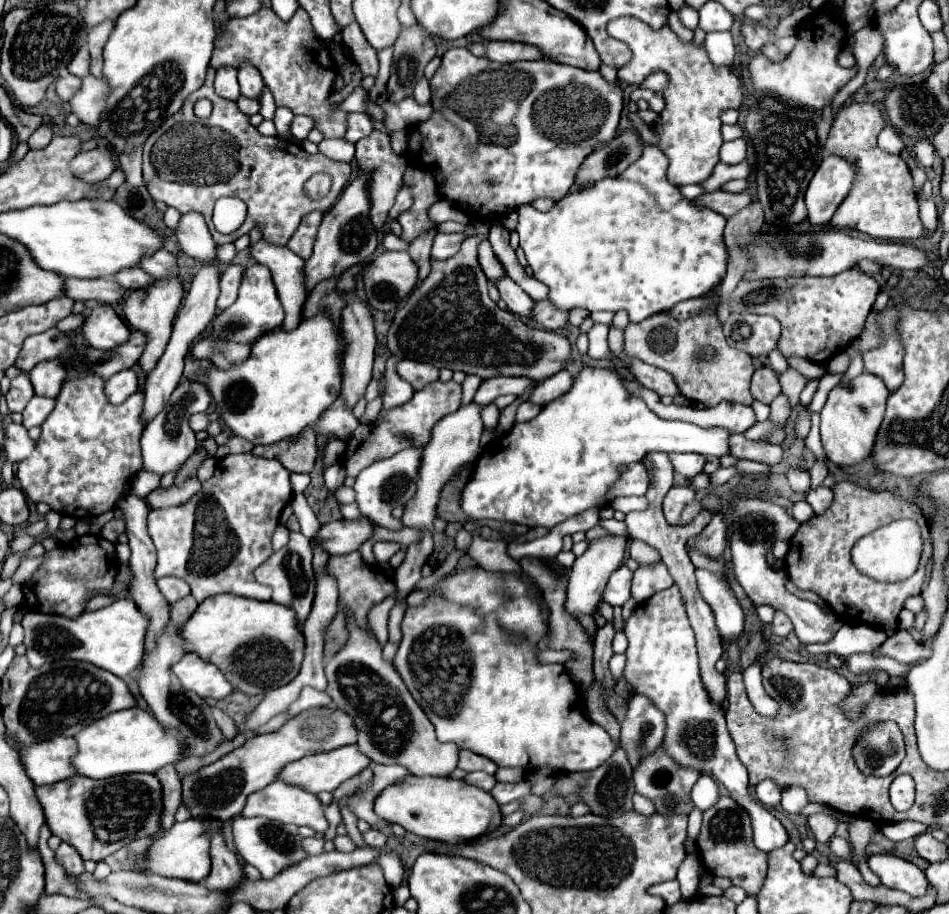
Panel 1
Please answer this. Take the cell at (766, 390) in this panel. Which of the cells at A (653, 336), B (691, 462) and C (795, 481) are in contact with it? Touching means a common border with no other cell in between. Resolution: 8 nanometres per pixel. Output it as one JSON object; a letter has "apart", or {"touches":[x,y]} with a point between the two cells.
{"A":{"touches":[750,386]},"B":"apart","C":"apart"}

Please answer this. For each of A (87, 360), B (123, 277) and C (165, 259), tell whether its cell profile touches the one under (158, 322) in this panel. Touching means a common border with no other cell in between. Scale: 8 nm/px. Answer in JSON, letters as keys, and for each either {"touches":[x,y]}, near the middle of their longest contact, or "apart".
{"A":{"touches":[145,342]},"B":{"touches":[142,287]},"C":{"touches":[167,278]}}

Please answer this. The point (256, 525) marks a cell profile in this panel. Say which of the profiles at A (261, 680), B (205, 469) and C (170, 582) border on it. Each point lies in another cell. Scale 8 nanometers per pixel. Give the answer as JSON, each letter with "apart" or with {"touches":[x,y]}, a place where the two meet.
{"A":{"touches":[237,595]},"B":{"touches":[213,472]},"C":{"touches":[180,578]}}

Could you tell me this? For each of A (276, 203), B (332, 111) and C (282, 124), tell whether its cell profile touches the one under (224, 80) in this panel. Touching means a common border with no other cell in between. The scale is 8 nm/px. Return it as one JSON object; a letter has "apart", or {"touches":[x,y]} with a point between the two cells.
{"A":{"touches":[215,90]},"B":{"touches":[227,65]},"C":"apart"}

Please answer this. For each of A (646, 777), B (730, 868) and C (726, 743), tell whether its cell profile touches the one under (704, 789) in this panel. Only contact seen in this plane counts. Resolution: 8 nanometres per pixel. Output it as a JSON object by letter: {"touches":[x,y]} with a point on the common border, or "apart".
{"A":{"touches":[691,790]},"B":{"touches":[713,804]},"C":{"touches":[710,775]}}

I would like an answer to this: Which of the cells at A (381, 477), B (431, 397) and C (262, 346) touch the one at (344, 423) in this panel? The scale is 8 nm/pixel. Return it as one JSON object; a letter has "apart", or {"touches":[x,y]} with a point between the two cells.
{"A":"apart","B":{"touches":[352,431]},"C":{"touches":[323,412]}}

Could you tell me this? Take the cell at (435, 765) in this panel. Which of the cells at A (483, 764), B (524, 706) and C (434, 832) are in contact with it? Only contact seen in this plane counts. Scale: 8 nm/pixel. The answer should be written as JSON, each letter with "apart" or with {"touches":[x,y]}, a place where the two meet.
{"A":{"touches":[458,757]},"B":{"touches":[421,707]},"C":{"touches":[429,775]}}

